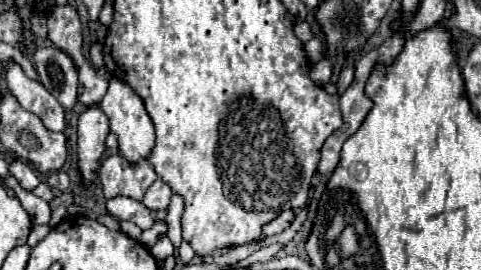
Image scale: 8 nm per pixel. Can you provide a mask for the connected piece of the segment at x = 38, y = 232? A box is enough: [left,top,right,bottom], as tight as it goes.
[27,225,51,247]

